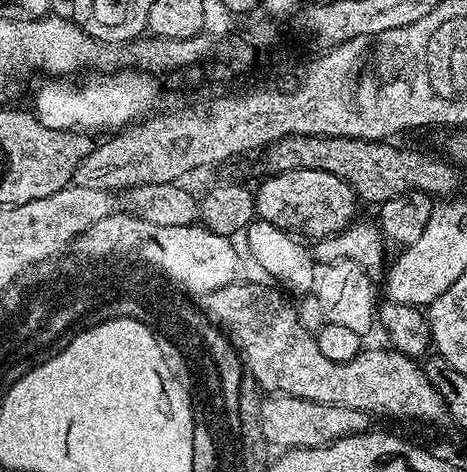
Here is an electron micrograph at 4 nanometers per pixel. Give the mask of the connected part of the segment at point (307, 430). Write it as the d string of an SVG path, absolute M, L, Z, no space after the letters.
M288 394L267 396L259 406L259 434L272 447L312 450L318 446L327 446L350 434L362 434L368 426L369 416L363 410L345 408L341 404L321 404Z

